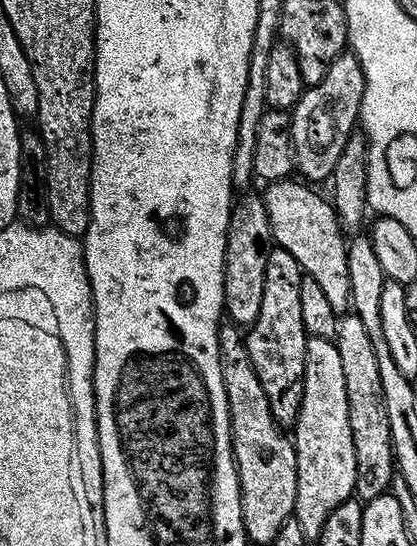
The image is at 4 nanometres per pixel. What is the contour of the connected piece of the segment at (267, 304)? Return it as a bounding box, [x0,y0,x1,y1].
[246,250,307,428]

